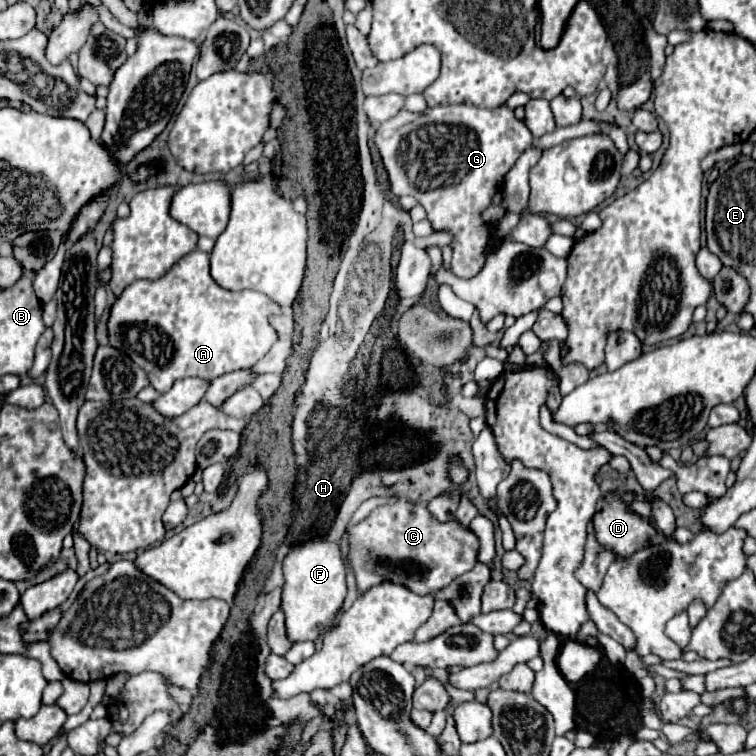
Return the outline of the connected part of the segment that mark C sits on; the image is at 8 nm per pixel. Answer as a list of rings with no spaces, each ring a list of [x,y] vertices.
[[[394,502],[378,506],[358,526],[350,528],[350,566],[356,576],[358,592],[392,580],[404,584],[416,594],[434,594],[450,580],[466,574],[476,564],[478,538],[472,530],[462,528],[456,520],[436,520],[424,504]]]

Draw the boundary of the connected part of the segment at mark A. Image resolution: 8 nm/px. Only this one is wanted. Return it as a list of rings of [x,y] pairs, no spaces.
[[[194,250],[182,256],[162,278],[136,280],[112,304],[106,330],[112,348],[126,352],[146,370],[158,392],[168,392],[176,380],[204,378],[252,368],[278,340],[270,316],[282,314],[266,294],[254,290],[224,290],[212,276],[208,254]]]

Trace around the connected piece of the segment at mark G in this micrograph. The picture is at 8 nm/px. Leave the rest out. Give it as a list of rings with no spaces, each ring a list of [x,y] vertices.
[[[446,104],[428,108],[422,114],[400,110],[394,118],[380,124],[374,136],[374,144],[388,172],[390,192],[394,196],[414,196],[418,204],[426,210],[432,228],[452,234],[452,242],[448,246],[452,248],[452,272],[456,276],[476,276],[484,268],[488,254],[502,242],[496,230],[492,230],[494,226],[482,218],[482,212],[500,192],[506,172],[510,172],[518,156],[534,144],[534,136],[526,128],[524,120],[518,120],[514,116],[514,110],[510,110],[506,104],[498,108],[478,108],[474,104]]]

